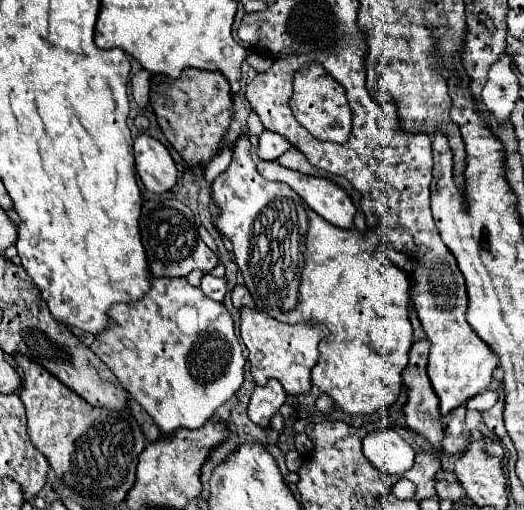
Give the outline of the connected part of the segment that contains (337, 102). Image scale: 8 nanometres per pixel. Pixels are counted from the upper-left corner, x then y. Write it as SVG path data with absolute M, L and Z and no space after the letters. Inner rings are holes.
M313 64L307 68L307 72L299 72L295 76L289 108L295 120L303 128L307 128L307 132L313 134L313 138L321 142L339 142L339 144L347 142L351 134L351 110L345 98L345 90L337 80L327 76L319 64Z

